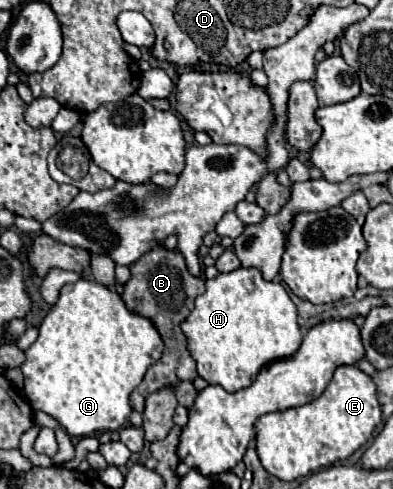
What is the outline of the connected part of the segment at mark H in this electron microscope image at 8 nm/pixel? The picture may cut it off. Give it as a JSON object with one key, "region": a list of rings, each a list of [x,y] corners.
{"region":[[[244,266],[206,280],[206,292],[196,298],[196,308],[188,320],[182,322],[182,332],[188,342],[188,352],[198,364],[198,376],[208,384],[220,384],[226,392],[248,388],[264,366],[294,356],[302,342],[296,306],[290,300],[286,288],[282,284],[264,280],[260,270]]]}

